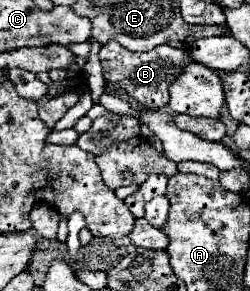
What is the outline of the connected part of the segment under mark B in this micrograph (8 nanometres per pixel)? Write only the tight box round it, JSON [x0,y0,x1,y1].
[99,43,193,109]

